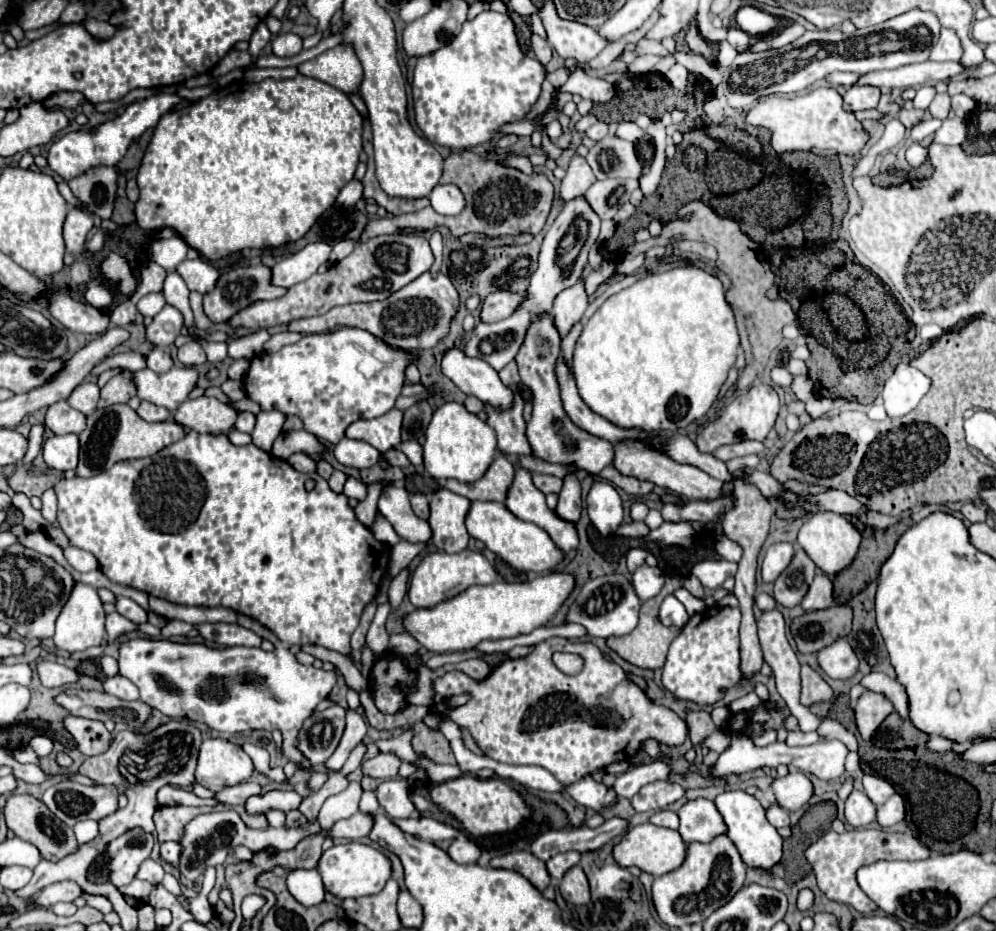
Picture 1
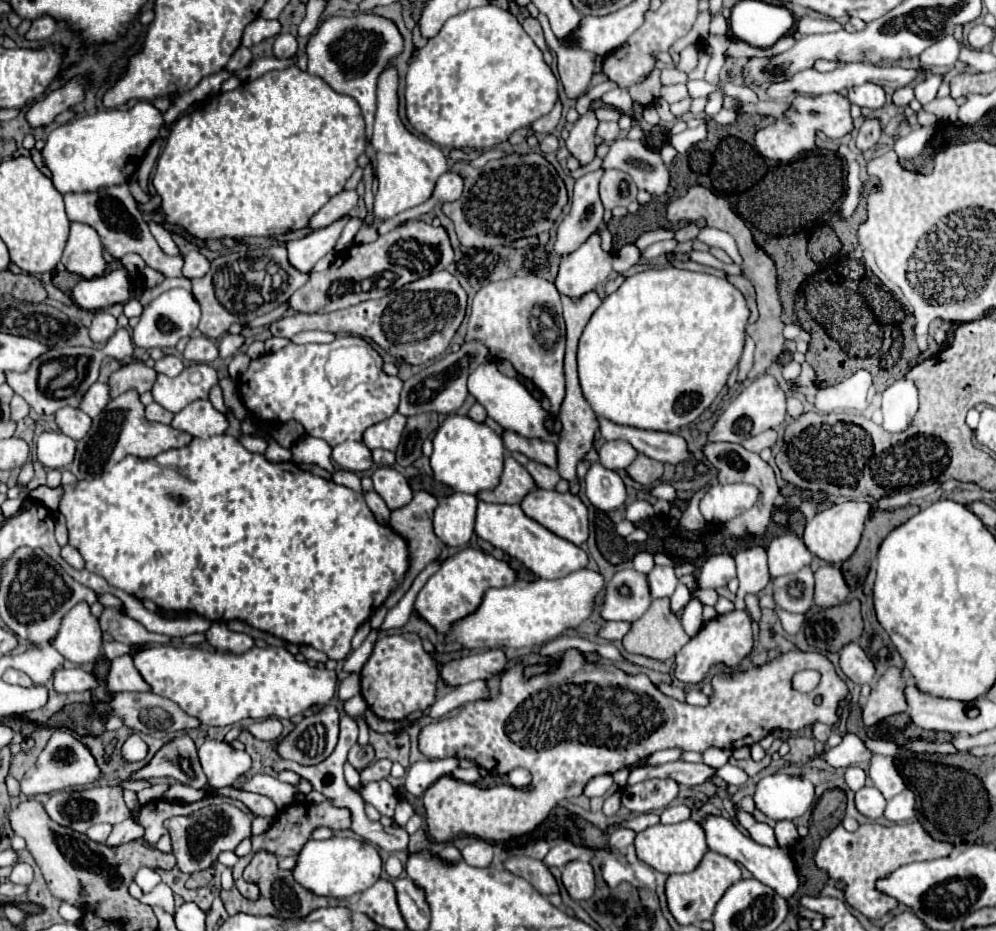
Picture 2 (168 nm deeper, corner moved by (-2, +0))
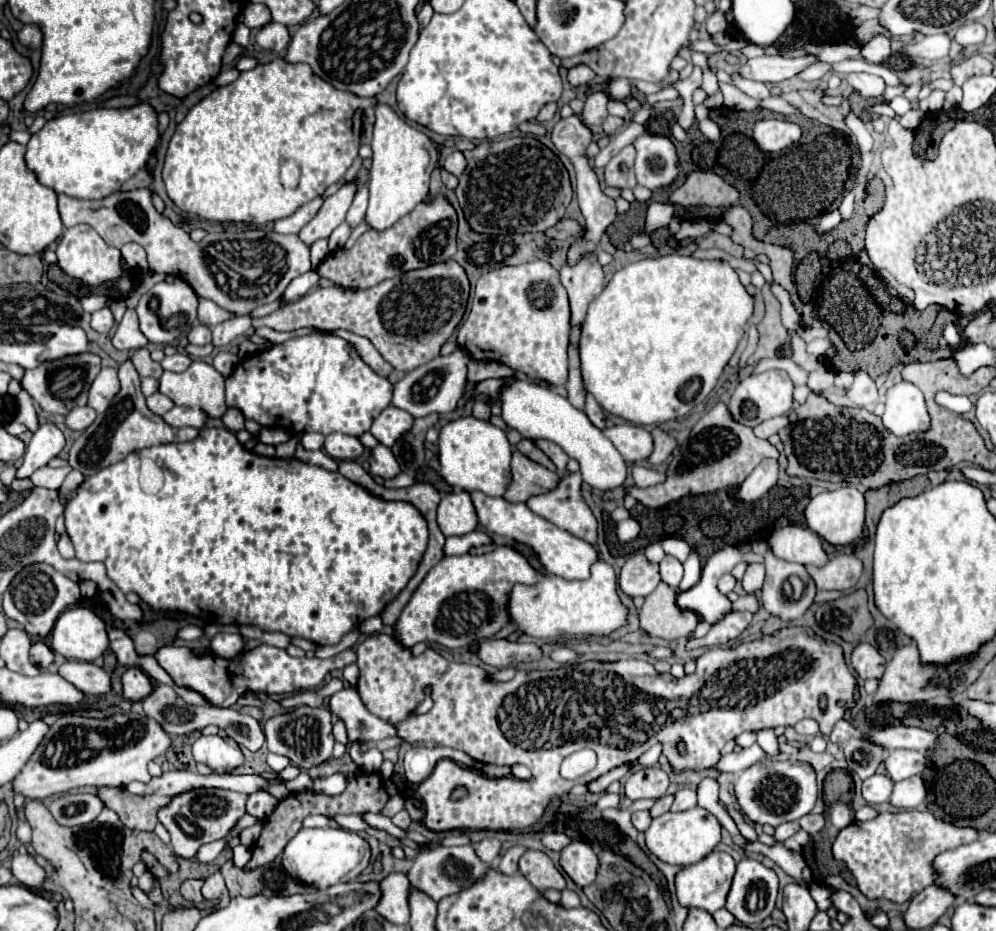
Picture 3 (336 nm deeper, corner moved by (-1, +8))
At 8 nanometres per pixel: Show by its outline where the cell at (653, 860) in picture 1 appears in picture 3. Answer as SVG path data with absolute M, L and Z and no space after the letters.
M691 808L685 812L665 812L655 818L651 826L645 830L645 844L653 856L667 864L689 866L705 858L717 844L721 842L721 824L719 820L707 812L705 808Z

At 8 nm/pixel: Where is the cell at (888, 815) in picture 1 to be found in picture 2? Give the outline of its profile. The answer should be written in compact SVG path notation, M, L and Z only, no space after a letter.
M904 790L900 792L898 796L894 796L888 806L886 806L886 812L884 816L890 820L890 822L906 822L910 818L914 818L916 810L914 810L914 792L912 790Z

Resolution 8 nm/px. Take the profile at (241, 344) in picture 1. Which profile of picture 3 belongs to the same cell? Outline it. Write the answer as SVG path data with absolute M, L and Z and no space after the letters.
M239 316L227 322L221 322L213 328L213 346L229 346L233 340L241 338L247 330L251 328L251 318L249 316Z

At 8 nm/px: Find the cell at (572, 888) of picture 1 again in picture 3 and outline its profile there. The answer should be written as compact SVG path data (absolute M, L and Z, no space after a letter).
M573 840L569 846L565 846L565 850L561 850L559 864L565 870L565 874L579 888L585 888L595 882L599 864L597 864L597 856L589 844L585 844L581 840Z

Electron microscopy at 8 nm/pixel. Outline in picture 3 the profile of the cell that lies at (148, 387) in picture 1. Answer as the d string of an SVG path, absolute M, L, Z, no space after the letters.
M193 360L183 372L165 370L159 378L159 392L177 406L203 408L209 418L219 418L227 410L225 378L203 360Z

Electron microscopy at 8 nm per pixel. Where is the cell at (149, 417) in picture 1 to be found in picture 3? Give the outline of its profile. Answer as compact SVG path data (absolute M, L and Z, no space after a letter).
M155 392L155 394L151 394L151 396L147 398L147 406L149 406L149 410L151 410L151 412L155 412L155 414L163 416L163 414L165 414L167 410L171 410L175 404L173 404L167 396L163 396L163 394Z

